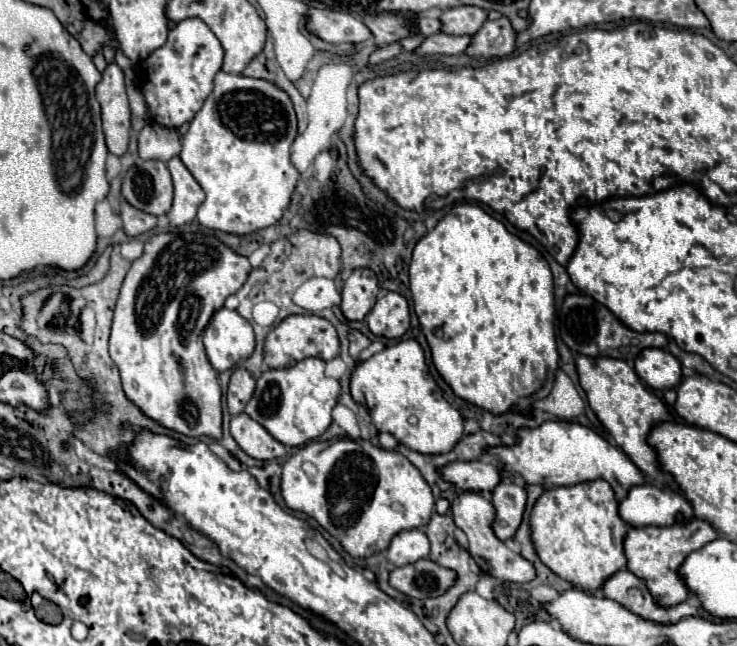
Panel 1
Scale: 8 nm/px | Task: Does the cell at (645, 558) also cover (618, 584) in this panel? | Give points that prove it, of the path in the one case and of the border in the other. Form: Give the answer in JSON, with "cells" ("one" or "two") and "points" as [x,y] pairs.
{"cells":"two","points":[[627,569],[646,583],[654,600],[660,606],[675,606],[680,604],[680,602],[687,602]]}

